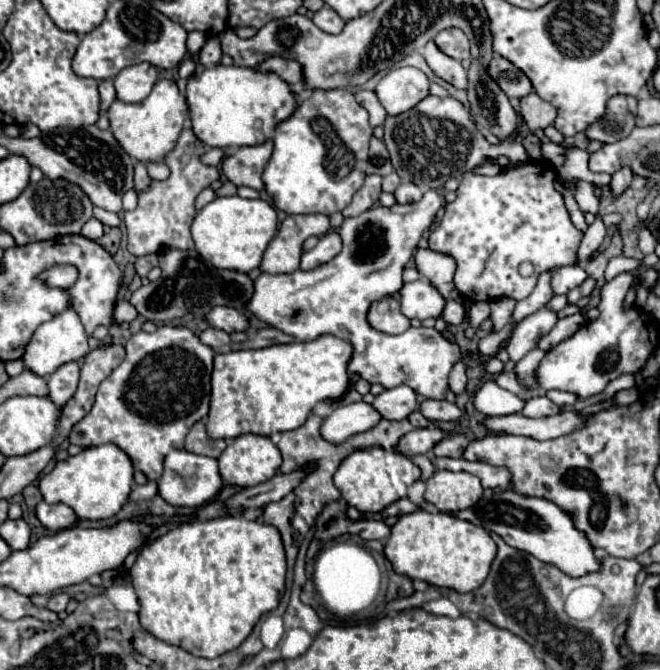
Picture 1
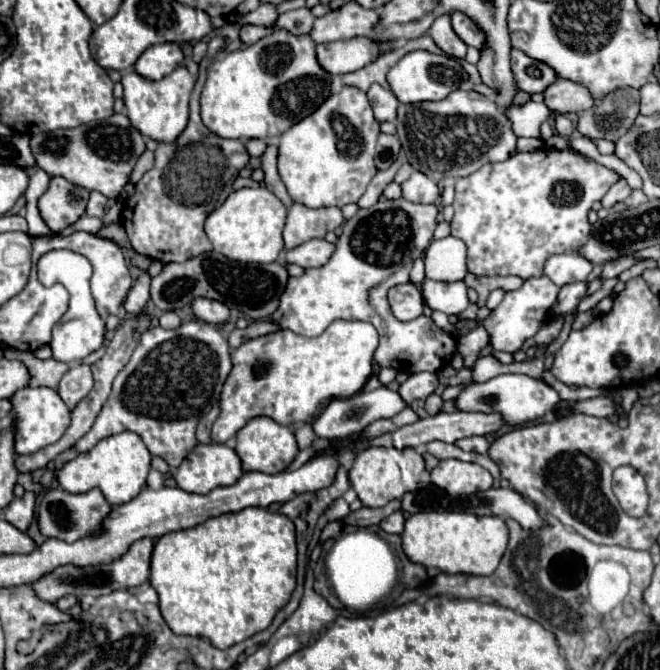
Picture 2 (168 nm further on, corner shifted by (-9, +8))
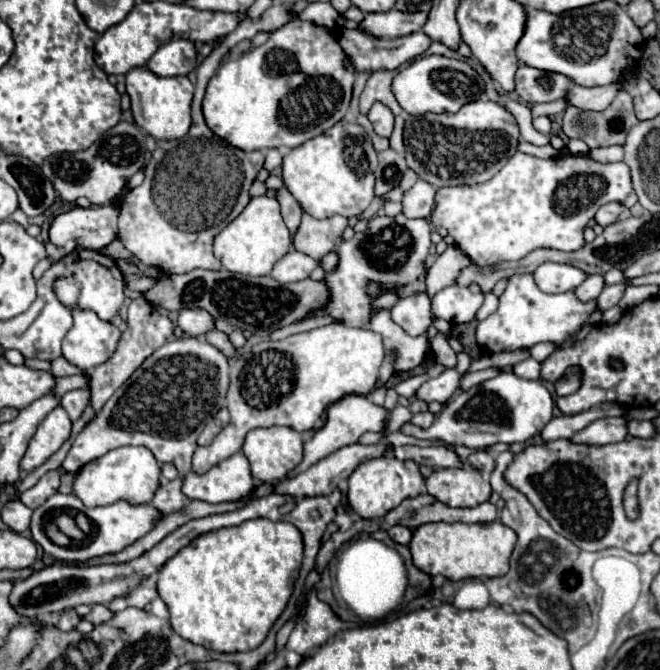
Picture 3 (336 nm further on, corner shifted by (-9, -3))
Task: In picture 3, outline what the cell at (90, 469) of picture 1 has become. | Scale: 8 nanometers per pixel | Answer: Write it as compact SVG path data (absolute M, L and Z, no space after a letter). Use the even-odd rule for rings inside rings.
M120 446L116 450L106 452L104 456L82 466L74 478L72 490L84 502L84 506L106 506L118 500L126 500L128 504L148 504L158 488L160 464L154 460L154 454L144 446Z

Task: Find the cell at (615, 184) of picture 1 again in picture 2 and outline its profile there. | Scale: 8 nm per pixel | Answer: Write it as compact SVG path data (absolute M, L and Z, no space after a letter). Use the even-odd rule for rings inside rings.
M618 179L618 183L614 183L610 187L610 191L602 197L602 207L612 209L616 203L622 203L630 193L632 193L632 189L628 187L628 183L624 179Z

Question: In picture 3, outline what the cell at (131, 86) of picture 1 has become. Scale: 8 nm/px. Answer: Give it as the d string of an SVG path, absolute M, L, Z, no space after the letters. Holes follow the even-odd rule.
M170 40L148 60L148 70L156 76L186 76L198 64L196 48L190 40Z

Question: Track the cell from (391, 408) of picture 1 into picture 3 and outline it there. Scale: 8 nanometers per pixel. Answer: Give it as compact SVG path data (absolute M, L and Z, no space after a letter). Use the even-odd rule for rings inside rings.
M446 368L446 372L428 378L418 390L416 390L416 398L424 400L426 404L430 402L440 402L444 404L448 398L452 398L454 390L458 388L460 382L460 374L454 368Z

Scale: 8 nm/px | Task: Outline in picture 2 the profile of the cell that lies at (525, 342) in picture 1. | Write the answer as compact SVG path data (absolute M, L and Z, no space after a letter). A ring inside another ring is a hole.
M586 281L564 285L564 287L560 289L558 303L556 303L556 307L552 309L552 315L566 315L568 311L572 311L572 309L586 297L586 291L588 291L588 283L586 283Z

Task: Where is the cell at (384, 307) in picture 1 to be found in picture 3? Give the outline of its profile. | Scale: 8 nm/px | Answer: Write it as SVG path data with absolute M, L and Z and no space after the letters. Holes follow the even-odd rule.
M422 292L418 296L406 296L400 298L392 306L392 320L404 328L410 336L420 336L426 332L432 324L432 310L430 310L430 300Z

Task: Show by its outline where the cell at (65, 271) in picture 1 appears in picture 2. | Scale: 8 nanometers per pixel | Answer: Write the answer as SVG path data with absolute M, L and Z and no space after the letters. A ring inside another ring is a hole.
M48 251L38 261L38 279L40 279L40 283L42 285L60 283L60 285L66 287L66 291L70 295L69 308L58 322L58 325L54 327L52 343L50 343L54 359L64 361L68 365L80 363L86 355L100 349L102 343L104 343L106 325L104 325L104 319L98 315L98 311L94 307L94 299L92 299L90 285L88 285L90 275L92 275L90 261L82 255L76 255L74 251Z

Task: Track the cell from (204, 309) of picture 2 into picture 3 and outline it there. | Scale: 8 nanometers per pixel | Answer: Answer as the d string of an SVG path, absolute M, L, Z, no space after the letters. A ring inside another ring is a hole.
M186 308L178 314L178 326L188 334L188 336L202 336L212 332L214 326L214 318L210 316L210 312L202 310L202 308Z

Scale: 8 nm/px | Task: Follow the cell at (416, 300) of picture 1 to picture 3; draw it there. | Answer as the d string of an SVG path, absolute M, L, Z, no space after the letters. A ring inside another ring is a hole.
M450 286L432 298L432 312L436 318L448 320L450 324L462 324L476 316L482 300L484 296L480 292L472 294L468 288Z

